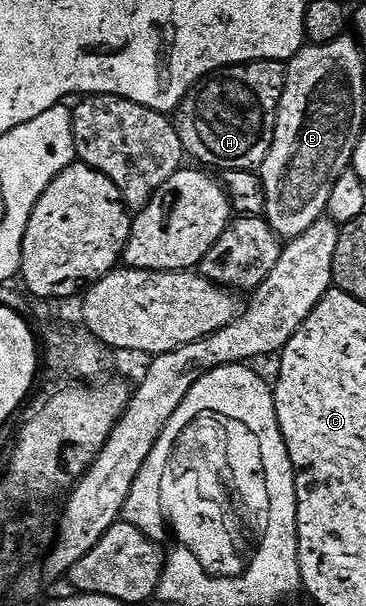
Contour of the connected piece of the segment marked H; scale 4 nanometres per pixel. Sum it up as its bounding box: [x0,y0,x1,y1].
[177,61,287,170]

